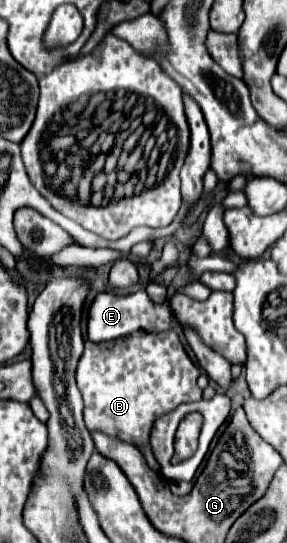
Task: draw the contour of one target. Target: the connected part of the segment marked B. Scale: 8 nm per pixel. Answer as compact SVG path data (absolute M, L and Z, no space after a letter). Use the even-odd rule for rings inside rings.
M173 329L157 335L139 331L107 343L85 341L85 353L77 367L77 387L85 401L85 425L91 433L101 431L135 445L147 465L159 471L149 443L151 427L161 415L177 409L181 403L201 399L203 391L197 385L197 377L199 369L183 351Z

